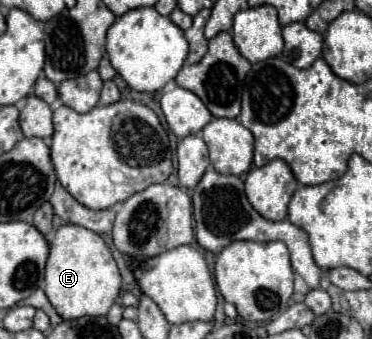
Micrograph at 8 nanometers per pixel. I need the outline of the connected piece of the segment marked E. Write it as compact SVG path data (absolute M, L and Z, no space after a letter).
M63 224L49 242L49 260L44 270L45 294L63 320L81 316L105 316L121 290L121 274L107 242L93 230Z

